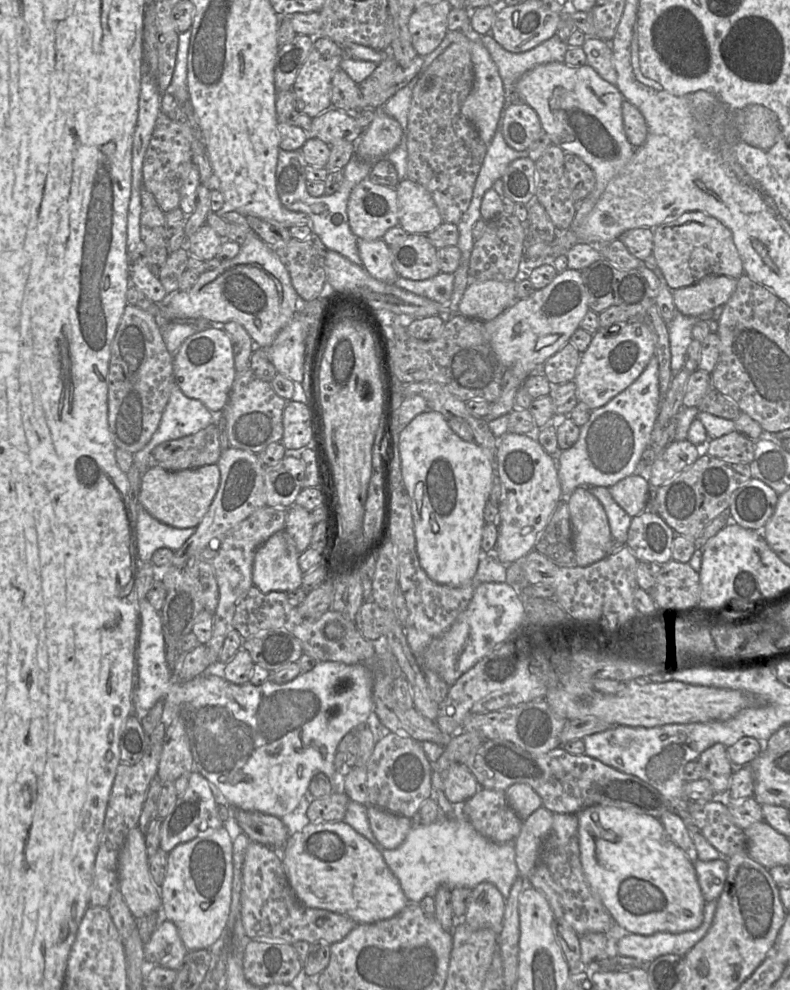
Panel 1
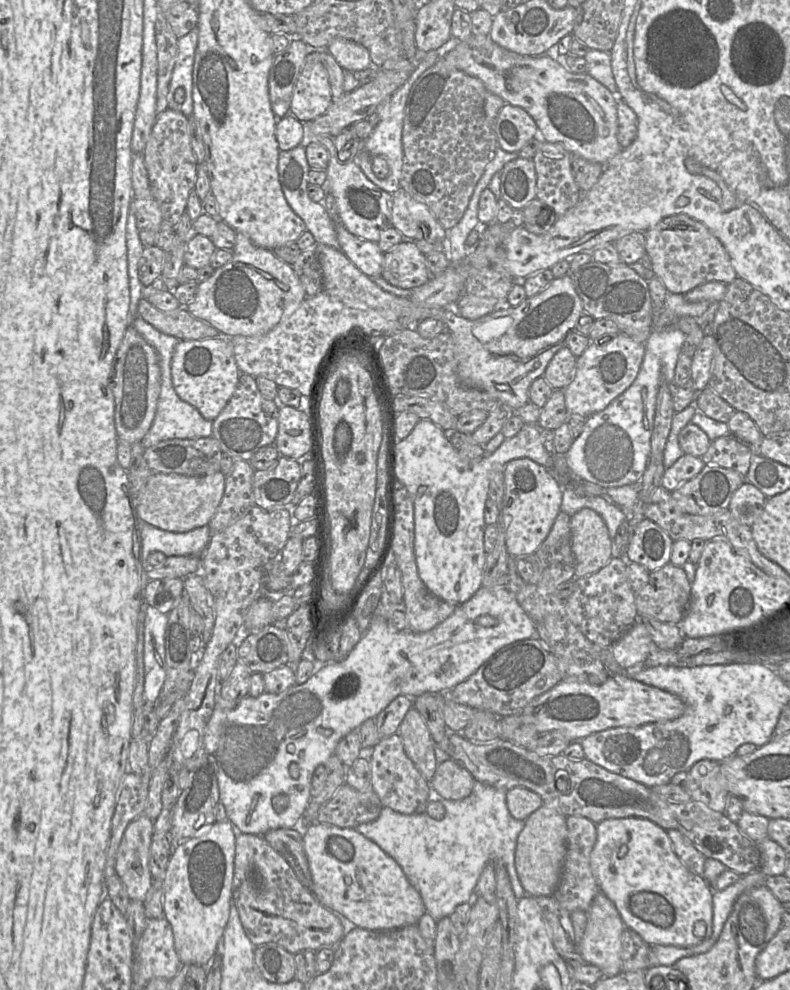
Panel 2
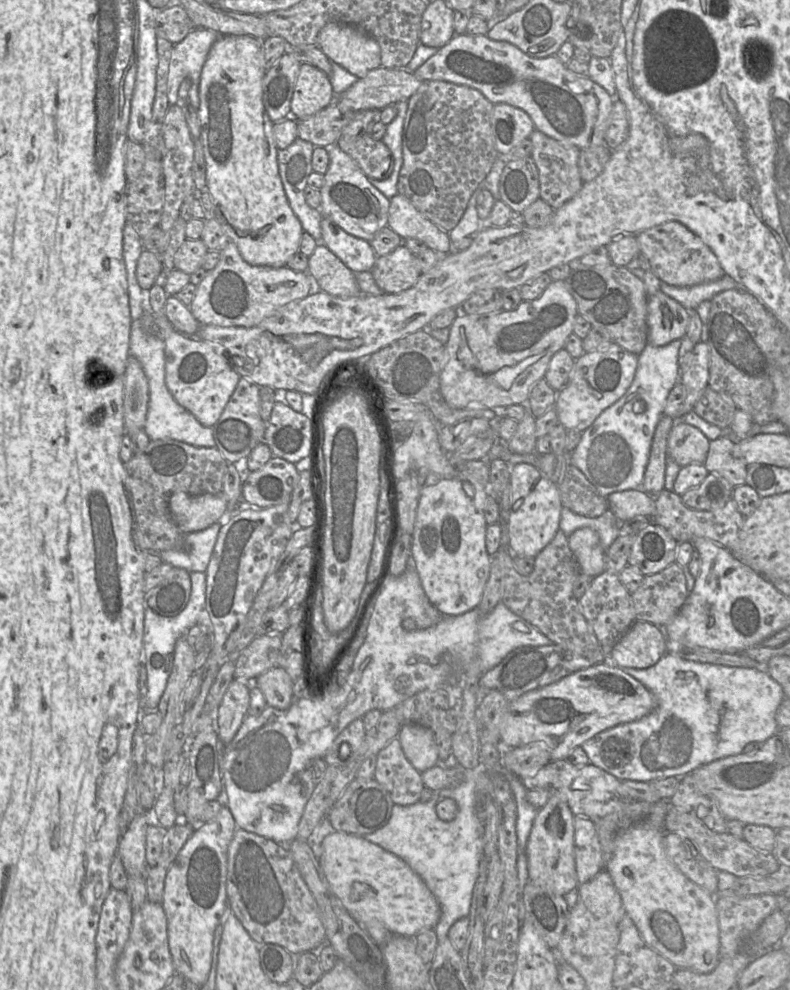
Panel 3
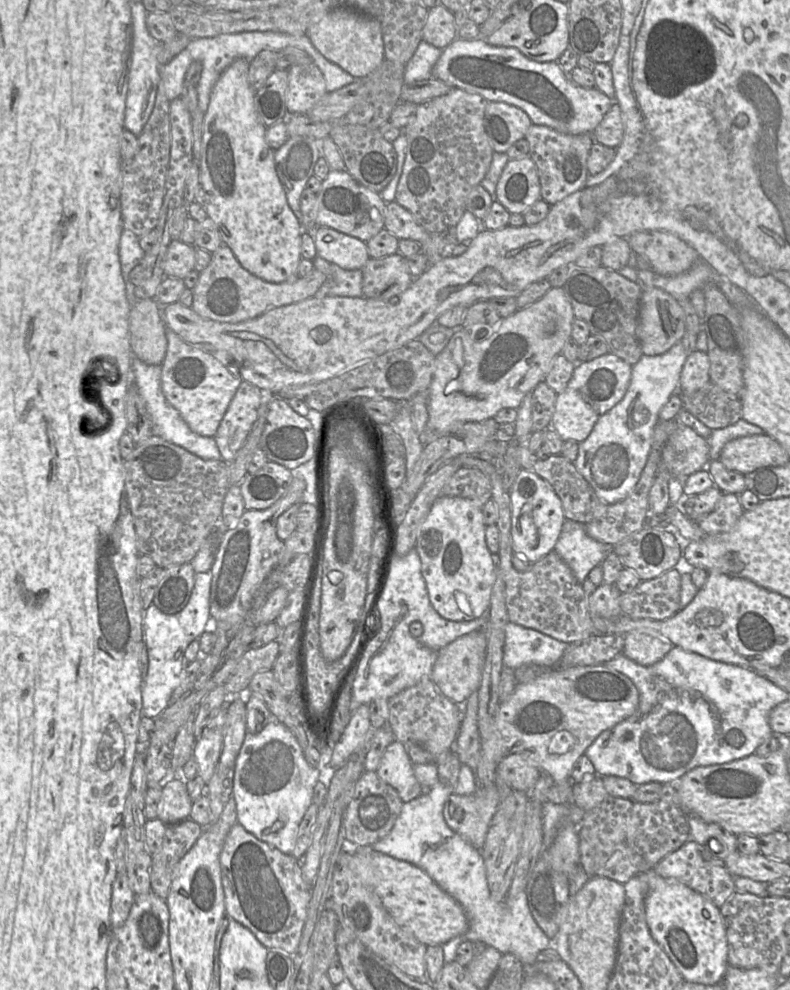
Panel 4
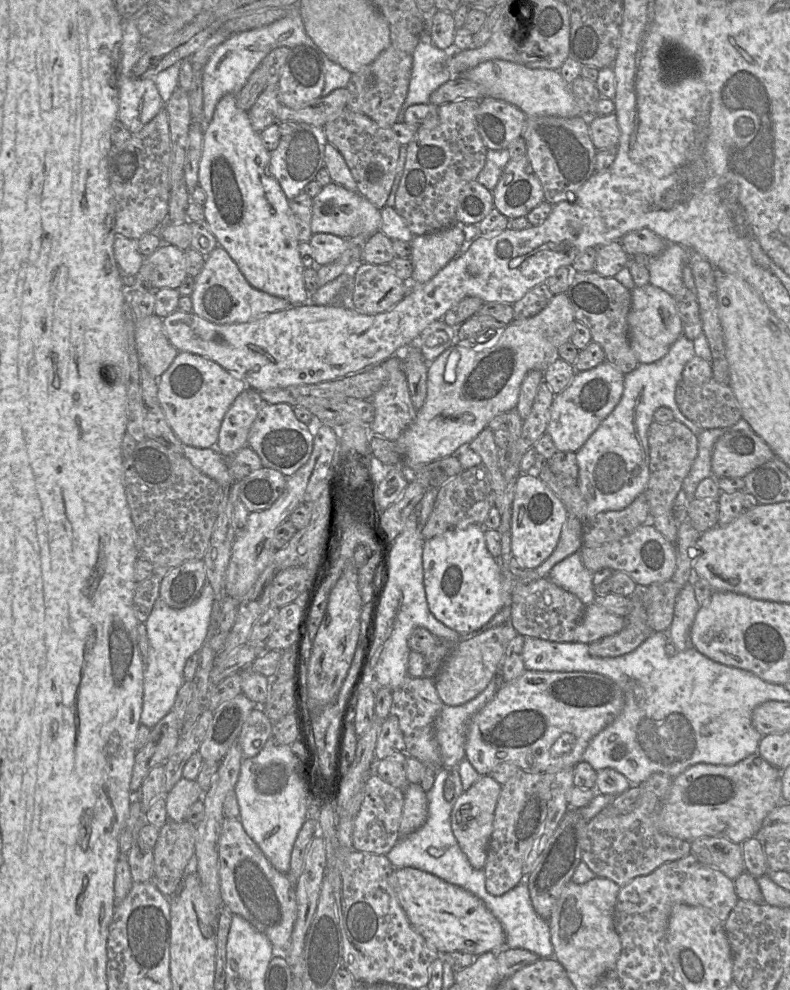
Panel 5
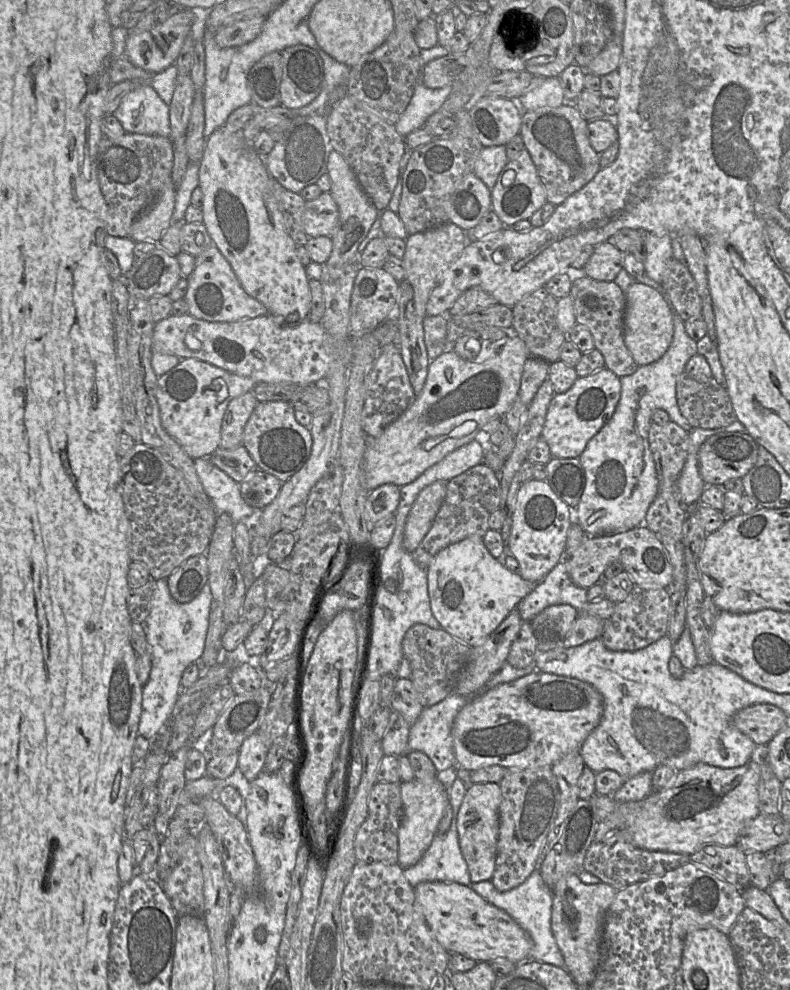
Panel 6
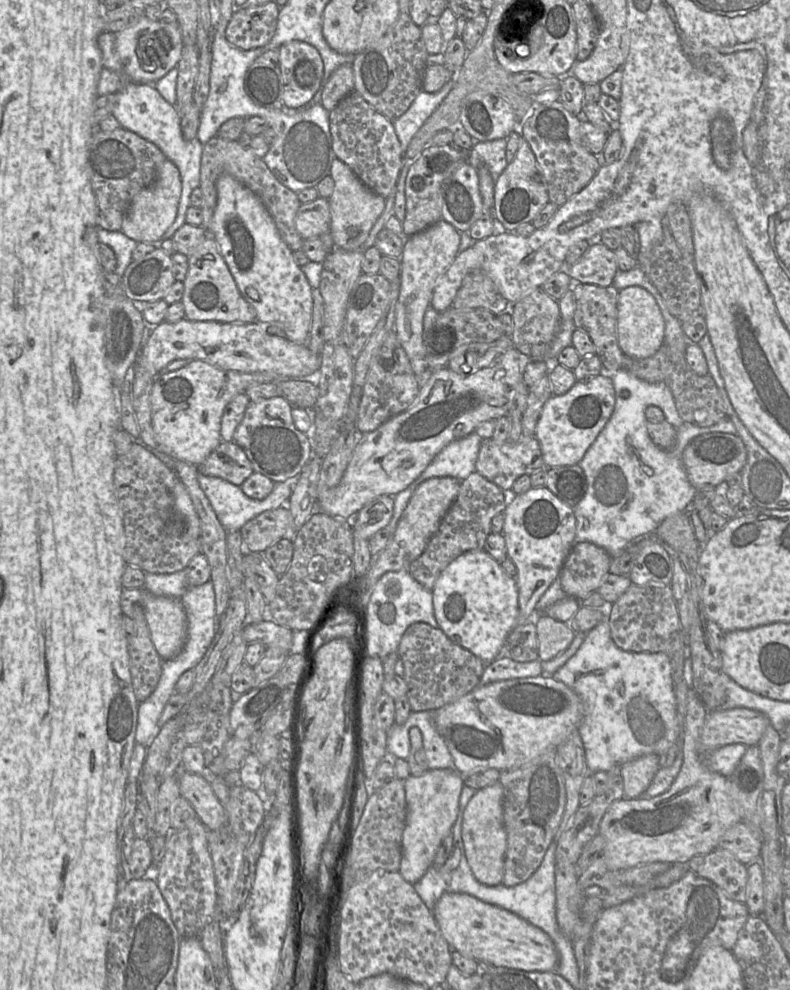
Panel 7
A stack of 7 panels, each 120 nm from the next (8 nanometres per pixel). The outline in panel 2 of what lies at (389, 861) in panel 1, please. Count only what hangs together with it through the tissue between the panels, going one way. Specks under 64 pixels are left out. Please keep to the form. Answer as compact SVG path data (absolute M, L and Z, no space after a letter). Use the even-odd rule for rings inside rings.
M475 781L471 794L462 800L439 798L446 809L445 816L441 820L433 819L426 812L406 815L383 807L376 820L360 824L356 830L375 842L400 865L408 880L421 895L426 912L438 922L444 917L449 917L457 905L474 898L475 886L488 862L502 862L506 866L517 899L527 894L515 867L517 838L525 822L517 820L510 814L506 804L506 794L505 789Z

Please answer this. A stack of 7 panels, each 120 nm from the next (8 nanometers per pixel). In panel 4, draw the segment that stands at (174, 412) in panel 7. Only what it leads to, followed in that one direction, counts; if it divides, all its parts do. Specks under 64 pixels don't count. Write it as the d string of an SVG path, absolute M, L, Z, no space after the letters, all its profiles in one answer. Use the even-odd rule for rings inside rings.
M166 329L167 352L162 362L161 387L167 401L196 434L214 437L243 379L235 363L223 364L213 355L191 346Z

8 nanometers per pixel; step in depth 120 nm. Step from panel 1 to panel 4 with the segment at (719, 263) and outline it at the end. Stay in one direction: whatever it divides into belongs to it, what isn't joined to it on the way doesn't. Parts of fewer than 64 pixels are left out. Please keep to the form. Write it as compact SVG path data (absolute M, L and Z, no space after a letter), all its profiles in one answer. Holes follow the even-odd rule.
M640 231L630 235L632 253L646 257L652 271L662 276L674 276L689 270L700 255L687 242L666 231Z

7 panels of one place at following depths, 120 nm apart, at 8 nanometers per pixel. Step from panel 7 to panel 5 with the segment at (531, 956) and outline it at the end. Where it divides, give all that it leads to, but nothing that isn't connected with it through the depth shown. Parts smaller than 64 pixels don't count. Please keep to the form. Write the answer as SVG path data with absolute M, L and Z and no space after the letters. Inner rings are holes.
M413 867L395 868L391 886L413 929L440 954L460 951L479 956L506 948L501 923L484 902L469 891Z

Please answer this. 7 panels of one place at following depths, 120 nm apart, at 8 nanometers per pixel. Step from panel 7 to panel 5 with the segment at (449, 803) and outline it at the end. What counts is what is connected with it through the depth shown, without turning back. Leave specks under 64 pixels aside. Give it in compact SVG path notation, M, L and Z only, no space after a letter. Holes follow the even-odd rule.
M410 783L404 790L404 807L399 827L401 837L423 826L427 819L427 792L421 784Z

